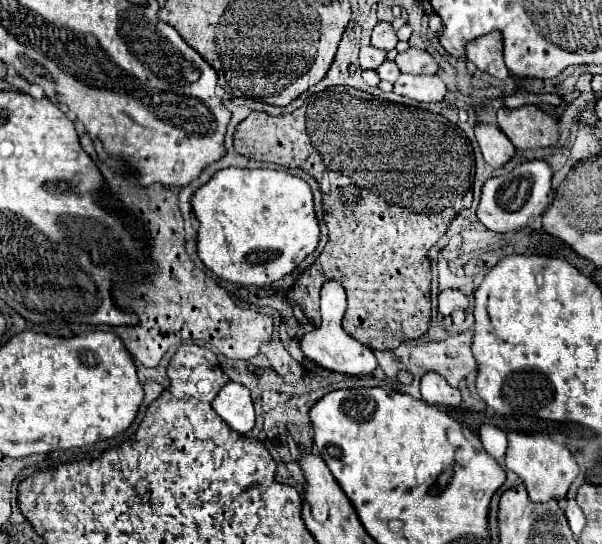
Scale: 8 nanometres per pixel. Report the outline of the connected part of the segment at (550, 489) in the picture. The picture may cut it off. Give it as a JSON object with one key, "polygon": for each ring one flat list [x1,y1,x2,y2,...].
{"polygon":[[508,433,507,439,509,439,509,449,505,455,505,467,511,469,521,479,521,483,529,493,529,499,535,503,565,499,569,485,579,473,577,463,569,453,569,449,561,443,555,443,547,435,541,434]]}

